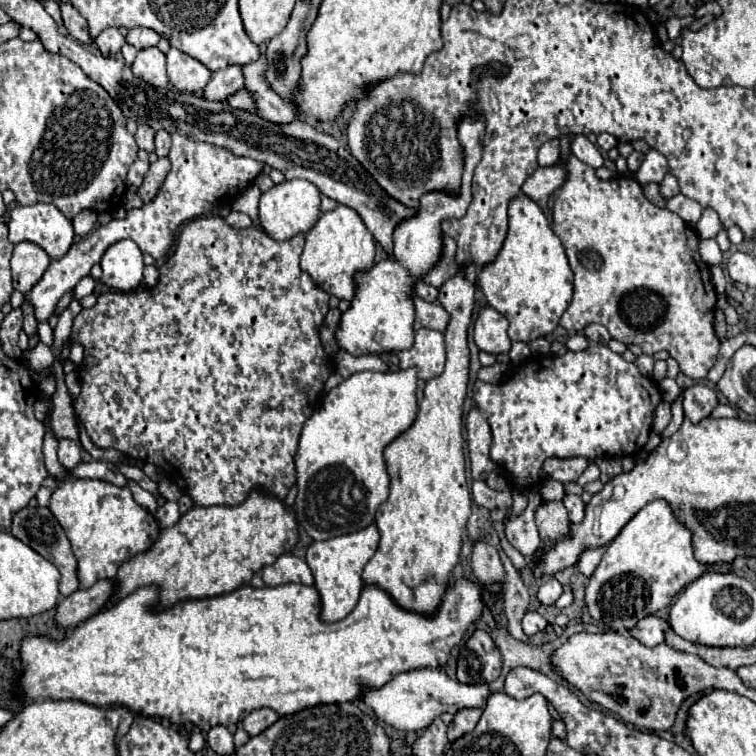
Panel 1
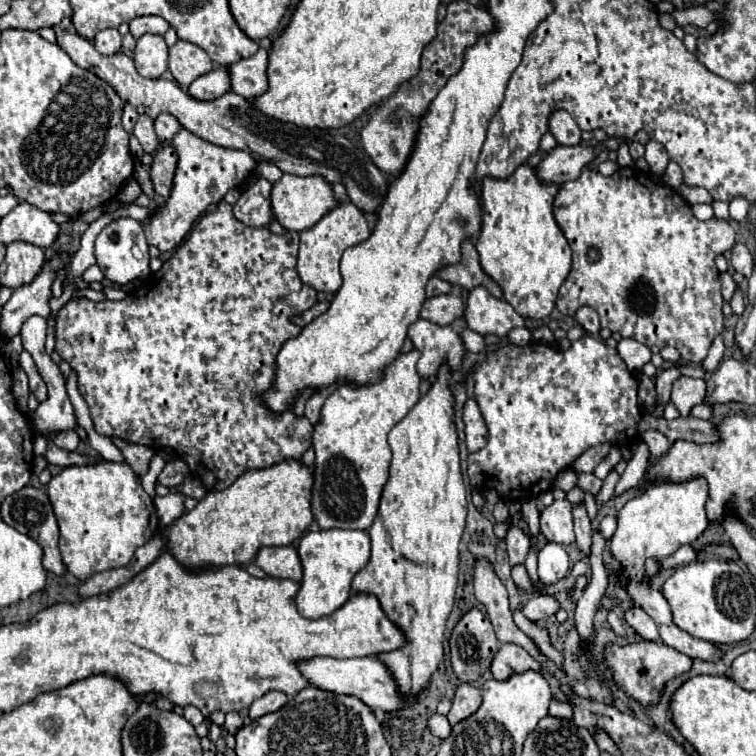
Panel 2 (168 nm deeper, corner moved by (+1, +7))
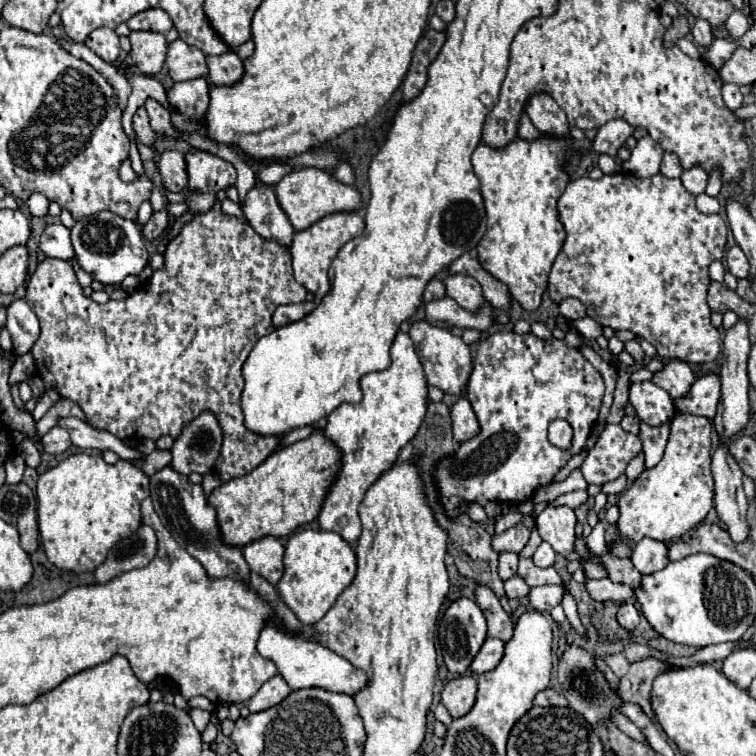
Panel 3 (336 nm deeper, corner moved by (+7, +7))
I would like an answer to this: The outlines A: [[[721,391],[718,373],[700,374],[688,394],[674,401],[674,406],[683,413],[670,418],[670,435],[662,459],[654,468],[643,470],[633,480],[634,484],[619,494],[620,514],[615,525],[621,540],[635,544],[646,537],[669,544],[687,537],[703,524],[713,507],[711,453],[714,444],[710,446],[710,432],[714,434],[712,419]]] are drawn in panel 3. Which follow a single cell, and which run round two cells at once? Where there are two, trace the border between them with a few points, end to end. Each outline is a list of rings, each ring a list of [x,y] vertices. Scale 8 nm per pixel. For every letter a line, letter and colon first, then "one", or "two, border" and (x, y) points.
A: two, border (683, 413), (705, 416), (711, 420)

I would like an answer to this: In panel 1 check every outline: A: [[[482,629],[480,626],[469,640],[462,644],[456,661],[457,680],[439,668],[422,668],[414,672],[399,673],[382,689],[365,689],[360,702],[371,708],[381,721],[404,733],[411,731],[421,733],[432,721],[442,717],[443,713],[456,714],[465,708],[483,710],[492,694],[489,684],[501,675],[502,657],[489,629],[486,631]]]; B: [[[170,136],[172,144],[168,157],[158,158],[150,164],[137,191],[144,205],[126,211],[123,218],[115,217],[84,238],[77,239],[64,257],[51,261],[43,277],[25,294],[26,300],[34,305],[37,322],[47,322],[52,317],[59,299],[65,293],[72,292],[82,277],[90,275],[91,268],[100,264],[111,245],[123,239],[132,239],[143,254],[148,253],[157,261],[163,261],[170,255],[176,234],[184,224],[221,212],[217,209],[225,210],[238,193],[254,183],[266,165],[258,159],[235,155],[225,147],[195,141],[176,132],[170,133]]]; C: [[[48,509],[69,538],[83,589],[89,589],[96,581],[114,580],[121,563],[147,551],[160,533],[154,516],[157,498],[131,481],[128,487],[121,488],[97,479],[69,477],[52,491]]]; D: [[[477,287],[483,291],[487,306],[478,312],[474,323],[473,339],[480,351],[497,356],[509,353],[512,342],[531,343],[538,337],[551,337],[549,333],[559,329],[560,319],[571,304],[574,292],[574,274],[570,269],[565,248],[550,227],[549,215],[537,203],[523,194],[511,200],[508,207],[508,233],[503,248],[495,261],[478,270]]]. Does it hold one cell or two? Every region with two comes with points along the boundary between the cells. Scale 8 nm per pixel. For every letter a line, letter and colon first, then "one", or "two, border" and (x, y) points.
A: two, border (457, 680), (467, 684), (488, 684)
B: two, border (168, 157), (169, 170), (158, 191), (144, 204)
C: two, border (128, 487), (132, 496), (153, 514)
D: two, border (487, 306), (494, 308), (507, 321), (507, 336), (511, 342)

